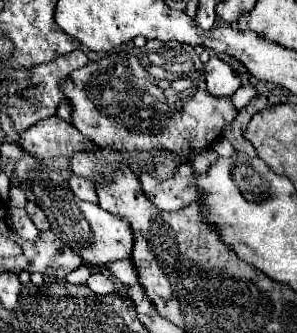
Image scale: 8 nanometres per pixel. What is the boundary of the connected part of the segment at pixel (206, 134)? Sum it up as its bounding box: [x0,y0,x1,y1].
[61,41,235,211]

